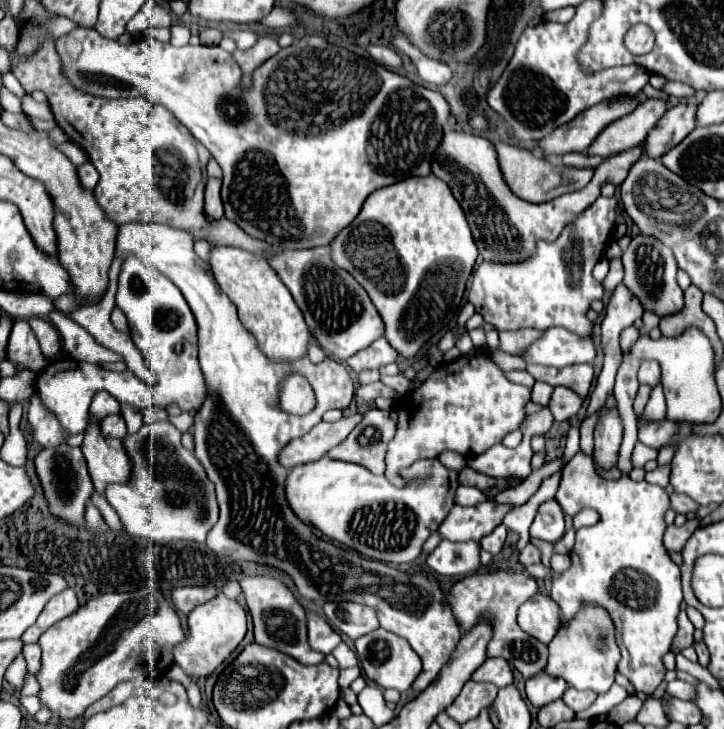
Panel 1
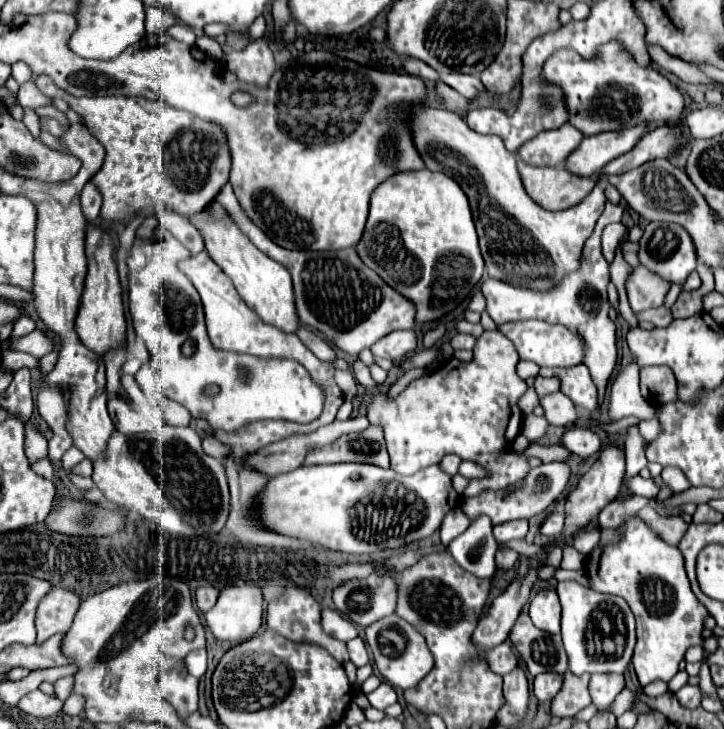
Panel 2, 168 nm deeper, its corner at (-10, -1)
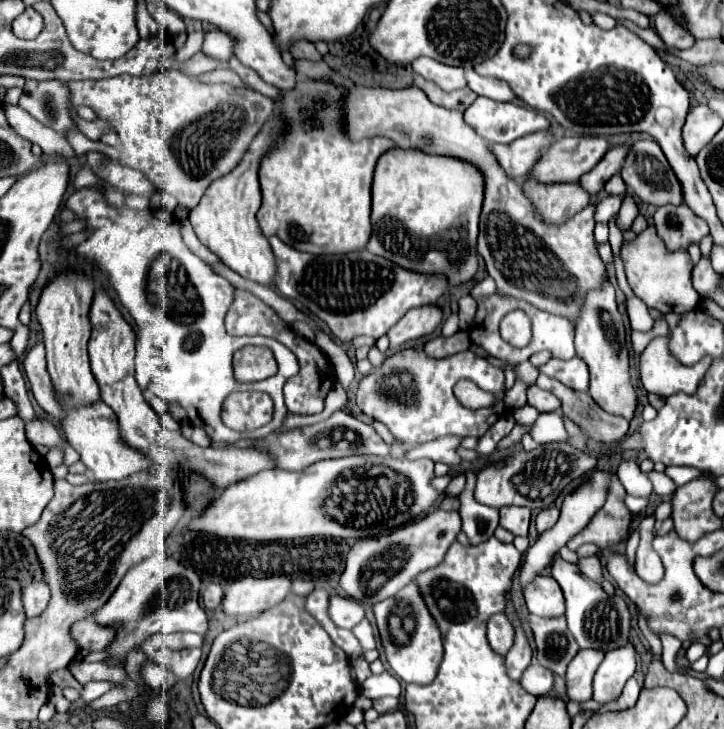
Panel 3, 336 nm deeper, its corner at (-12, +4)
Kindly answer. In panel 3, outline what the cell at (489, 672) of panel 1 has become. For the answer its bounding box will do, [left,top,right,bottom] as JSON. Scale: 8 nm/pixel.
[488,613,514,657]

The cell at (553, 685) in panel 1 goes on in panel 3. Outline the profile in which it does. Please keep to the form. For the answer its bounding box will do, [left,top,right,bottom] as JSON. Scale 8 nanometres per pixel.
[520,663,554,697]

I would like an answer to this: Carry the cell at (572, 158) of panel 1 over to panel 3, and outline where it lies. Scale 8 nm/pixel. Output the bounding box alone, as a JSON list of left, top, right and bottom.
[620,141,684,207]

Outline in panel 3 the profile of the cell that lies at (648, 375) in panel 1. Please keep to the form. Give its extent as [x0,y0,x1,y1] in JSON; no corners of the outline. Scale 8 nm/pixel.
[640,337,708,397]

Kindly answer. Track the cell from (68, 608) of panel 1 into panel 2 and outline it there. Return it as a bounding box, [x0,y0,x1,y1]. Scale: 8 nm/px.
[36,588,80,644]

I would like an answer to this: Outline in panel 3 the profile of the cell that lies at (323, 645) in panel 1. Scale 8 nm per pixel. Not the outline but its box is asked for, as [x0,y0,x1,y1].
[328,597,364,629]

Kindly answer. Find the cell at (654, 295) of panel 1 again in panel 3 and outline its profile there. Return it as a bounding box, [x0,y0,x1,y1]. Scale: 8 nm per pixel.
[654,205,708,251]

